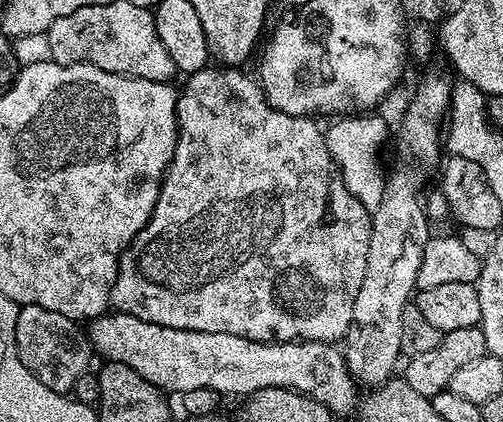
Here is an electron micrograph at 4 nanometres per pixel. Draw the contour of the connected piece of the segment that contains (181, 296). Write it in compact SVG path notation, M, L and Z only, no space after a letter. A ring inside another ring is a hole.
M208 65L204 69L200 69L188 76L185 80L186 84L180 87L180 94L178 96L178 140L176 141L174 156L170 162L170 168L166 170L166 174L159 186L158 200L156 201L154 212L148 221L148 225L144 225L144 229L140 229L138 236L118 256L118 273L116 281L110 290L110 307L115 312L123 315L140 317L140 321L152 321L156 325L168 325L172 329L188 329L189 331L203 331L204 333L232 333L236 337L244 337L257 343L292 343L303 339L311 339L312 341L320 341L321 343L332 343L341 340L354 322L356 293L360 293L360 285L364 285L364 277L368 269L368 245L370 244L370 220L372 215L371 212L366 210L362 202L346 188L346 182L342 180L341 174L336 173L336 164L333 157L328 153L328 145L326 144L326 136L323 128L321 126L318 128L314 124L317 122L313 118L305 115L289 115L283 111L276 110L266 100L266 96L262 94L261 86L251 76L250 79L238 67Z

